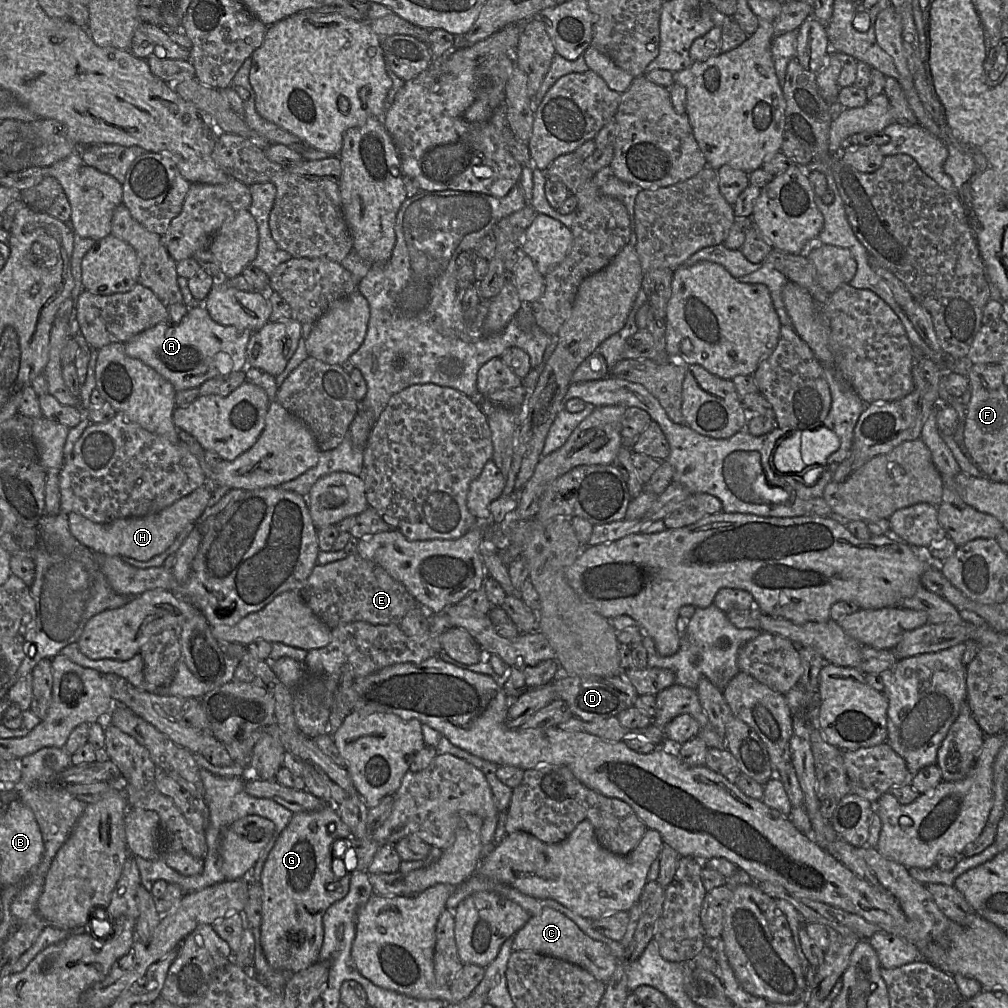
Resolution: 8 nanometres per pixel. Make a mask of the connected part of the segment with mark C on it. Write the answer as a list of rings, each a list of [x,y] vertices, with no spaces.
[[[546,908],[540,915],[533,916],[512,938],[513,951],[536,952],[573,963],[605,984],[619,965],[609,946],[587,936],[571,919],[553,908]]]

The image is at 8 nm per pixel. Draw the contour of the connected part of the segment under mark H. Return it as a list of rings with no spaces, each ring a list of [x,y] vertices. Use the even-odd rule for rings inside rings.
[[[206,483],[165,509],[145,517],[116,519],[96,523],[77,513],[67,514],[71,534],[98,556],[126,556],[147,561],[163,553],[190,523],[195,523],[208,507],[212,488]]]

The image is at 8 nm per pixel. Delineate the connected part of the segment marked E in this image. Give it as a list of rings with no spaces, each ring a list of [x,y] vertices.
[[[357,553],[325,565],[317,564],[300,589],[300,595],[313,613],[331,629],[356,621],[399,625],[408,611],[419,606],[403,584],[394,580],[381,566]]]

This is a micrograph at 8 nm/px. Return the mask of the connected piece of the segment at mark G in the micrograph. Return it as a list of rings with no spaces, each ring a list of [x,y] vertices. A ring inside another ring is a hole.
[[[326,804],[312,812],[293,813],[288,825],[278,836],[264,863],[259,882],[263,891],[260,942],[267,962],[273,969],[294,974],[318,961],[324,935],[323,915],[328,907],[346,896],[350,887],[351,872],[344,875],[337,868],[334,869],[333,845],[336,846],[336,840],[340,838],[350,837],[351,831],[341,820],[334,804]],[[294,935],[298,937],[297,941],[290,940],[289,937]]]

